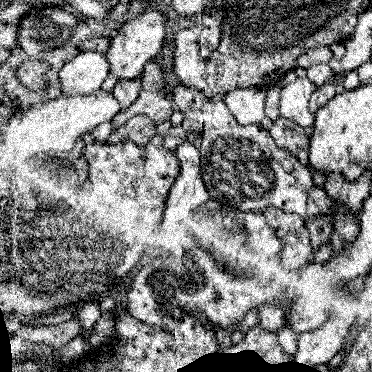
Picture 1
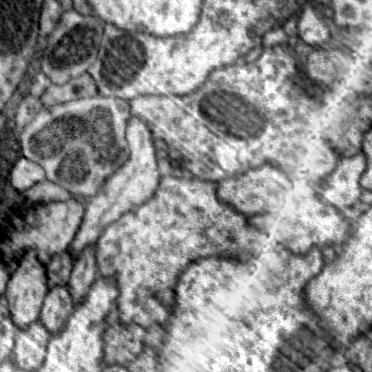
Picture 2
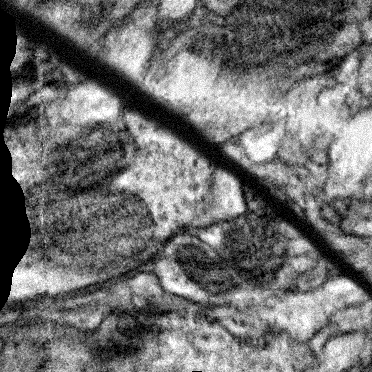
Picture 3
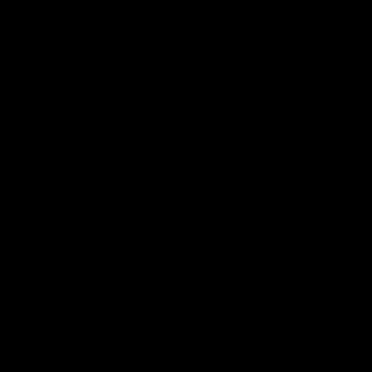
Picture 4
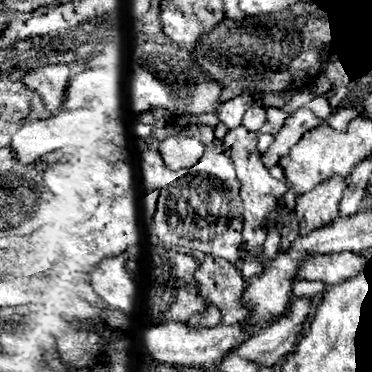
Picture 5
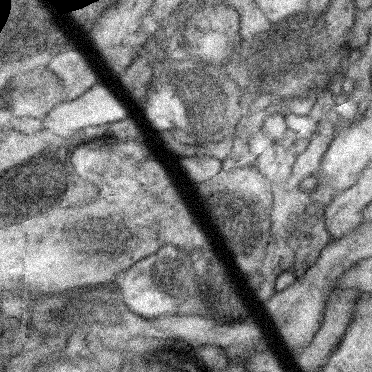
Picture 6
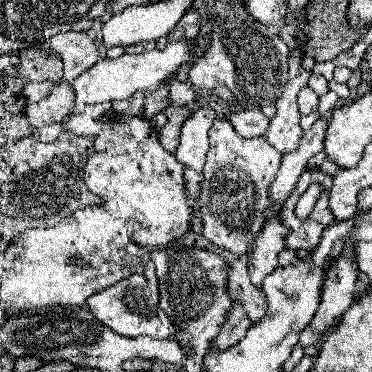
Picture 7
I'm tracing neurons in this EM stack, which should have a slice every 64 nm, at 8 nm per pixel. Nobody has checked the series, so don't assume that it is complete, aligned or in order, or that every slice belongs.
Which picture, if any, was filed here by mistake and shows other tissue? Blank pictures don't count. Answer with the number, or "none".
2

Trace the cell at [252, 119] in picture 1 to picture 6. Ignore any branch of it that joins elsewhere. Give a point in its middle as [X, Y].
[197, 170]

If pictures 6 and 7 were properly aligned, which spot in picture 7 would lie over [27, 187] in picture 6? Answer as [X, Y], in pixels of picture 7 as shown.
[42, 193]

